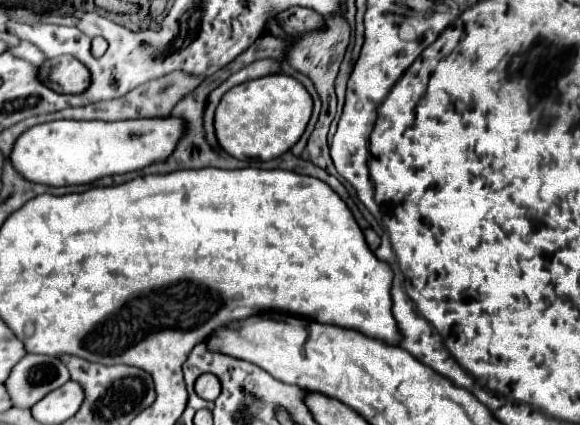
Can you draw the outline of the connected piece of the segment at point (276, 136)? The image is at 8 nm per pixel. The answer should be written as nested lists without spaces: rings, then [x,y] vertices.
[[[283,73],[245,81],[227,91],[215,111],[215,133],[219,145],[235,159],[261,159],[269,161],[287,153],[299,137],[313,113],[313,99],[307,89]]]

